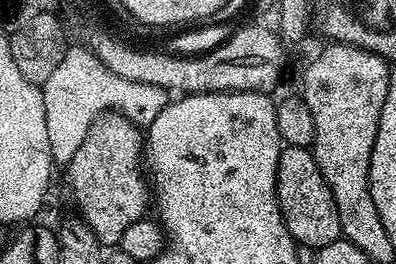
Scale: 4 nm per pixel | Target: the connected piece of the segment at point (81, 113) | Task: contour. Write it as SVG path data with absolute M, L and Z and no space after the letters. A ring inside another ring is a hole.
M70 46L61 63L42 85L47 137L54 164L66 165L78 151L94 122L109 112L120 114L138 128L148 128L168 104L167 91L149 83L138 83L105 68L88 47Z

